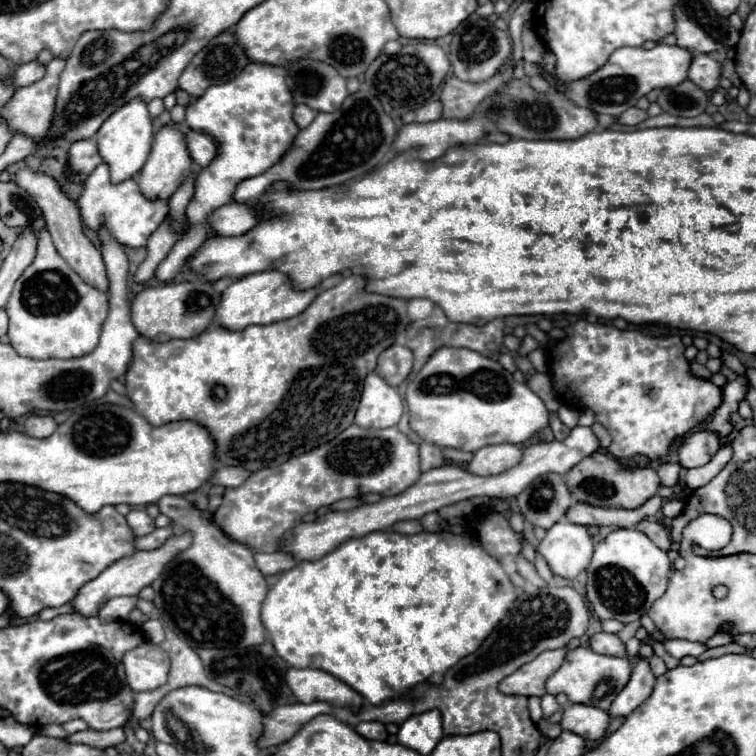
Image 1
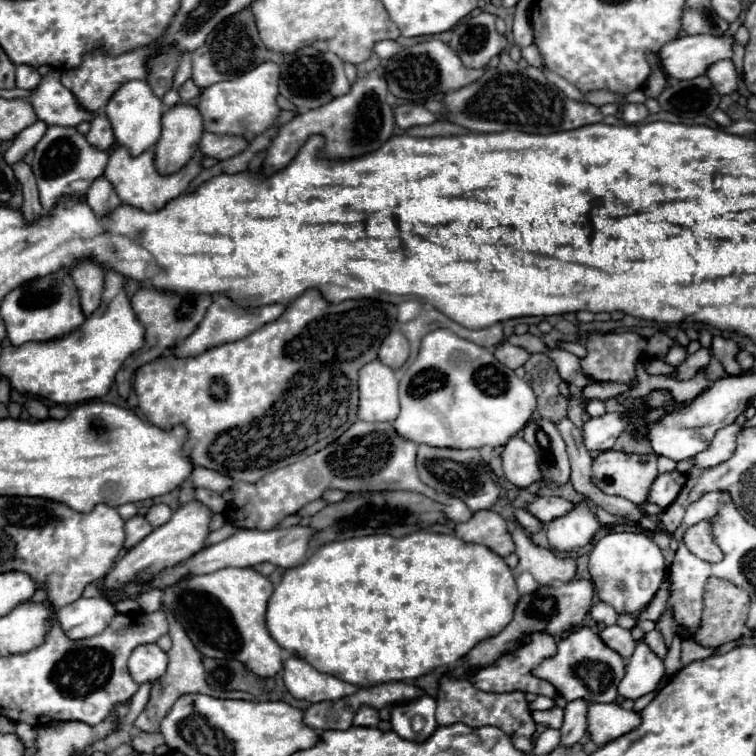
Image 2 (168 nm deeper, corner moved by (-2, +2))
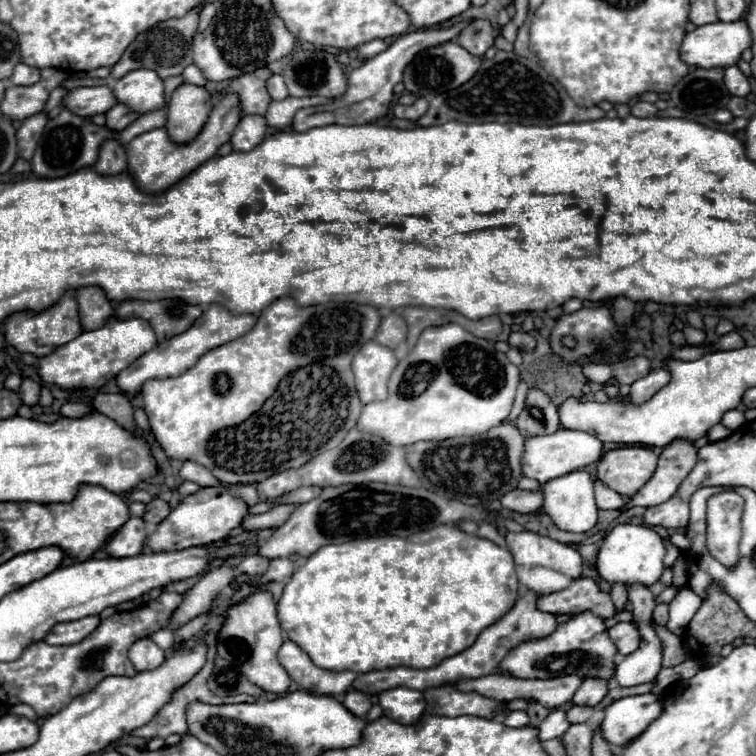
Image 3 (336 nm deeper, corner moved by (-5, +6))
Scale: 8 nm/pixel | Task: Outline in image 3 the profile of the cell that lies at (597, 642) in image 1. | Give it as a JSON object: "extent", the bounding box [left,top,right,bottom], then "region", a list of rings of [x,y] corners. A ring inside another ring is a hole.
{"extent":[609,623,641,655],"region":[[[617,623],[615,627],[609,629],[609,637],[611,637],[611,641],[615,643],[615,647],[621,655],[633,653],[639,647],[639,641],[641,641],[637,627],[631,625],[631,623]]]}

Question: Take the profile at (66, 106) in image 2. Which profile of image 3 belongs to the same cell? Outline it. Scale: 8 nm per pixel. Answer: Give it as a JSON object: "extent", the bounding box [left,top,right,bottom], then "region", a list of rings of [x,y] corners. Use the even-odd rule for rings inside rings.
{"extent":[63,85,117,117],"region":[[[97,85],[97,87],[77,87],[71,89],[65,99],[63,107],[71,109],[81,117],[91,117],[97,113],[107,113],[117,103],[111,87]]]}

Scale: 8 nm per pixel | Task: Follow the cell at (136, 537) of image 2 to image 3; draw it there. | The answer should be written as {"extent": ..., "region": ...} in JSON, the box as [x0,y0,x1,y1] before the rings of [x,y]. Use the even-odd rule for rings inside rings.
{"extent":[105,517,147,557],"region":[[[131,517],[105,545],[109,557],[133,557],[143,553],[147,539],[145,521],[141,517]]]}

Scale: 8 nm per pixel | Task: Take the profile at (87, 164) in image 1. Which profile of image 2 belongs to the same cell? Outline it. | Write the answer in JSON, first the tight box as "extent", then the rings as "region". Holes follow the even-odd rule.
{"extent":[86,115,114,151],"region":[[[98,115],[92,119],[86,141],[90,141],[90,145],[94,145],[94,149],[106,149],[106,151],[114,145],[112,127],[104,115]]]}

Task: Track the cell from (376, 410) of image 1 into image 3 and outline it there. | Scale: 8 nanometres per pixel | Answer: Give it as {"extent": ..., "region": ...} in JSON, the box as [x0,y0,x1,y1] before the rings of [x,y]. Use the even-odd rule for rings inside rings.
{"extent":[353,341,397,403],"region":[[[367,341],[361,345],[353,357],[355,389],[361,403],[387,399],[387,381],[397,365],[393,349],[379,345],[377,341]]]}

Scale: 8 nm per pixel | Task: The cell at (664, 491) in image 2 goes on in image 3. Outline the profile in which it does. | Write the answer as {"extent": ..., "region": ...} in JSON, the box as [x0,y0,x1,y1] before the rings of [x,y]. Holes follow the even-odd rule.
{"extent":[621,439,697,511],"region":[[[687,439],[671,441],[659,455],[659,463],[653,477],[631,497],[629,503],[621,507],[621,511],[627,511],[637,505],[653,507],[665,503],[667,499],[671,499],[681,481],[695,467],[695,463],[697,463],[697,449],[691,441]]]}

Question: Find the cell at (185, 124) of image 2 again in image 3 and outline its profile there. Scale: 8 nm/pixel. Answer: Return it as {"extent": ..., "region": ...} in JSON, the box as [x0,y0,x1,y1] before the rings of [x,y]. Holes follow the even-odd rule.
{"extent":[167,83,213,143],"region":[[[183,83],[175,89],[167,109],[167,131],[175,143],[187,143],[197,137],[213,109],[205,87]]]}

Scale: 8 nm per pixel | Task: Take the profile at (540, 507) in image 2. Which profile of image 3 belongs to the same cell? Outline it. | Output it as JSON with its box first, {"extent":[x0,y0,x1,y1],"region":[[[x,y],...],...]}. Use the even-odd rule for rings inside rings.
{"extent":[501,489,543,515],"region":[[[513,489],[501,497],[501,507],[515,511],[515,513],[525,513],[533,515],[543,507],[543,493],[541,491],[523,491],[523,489]]]}

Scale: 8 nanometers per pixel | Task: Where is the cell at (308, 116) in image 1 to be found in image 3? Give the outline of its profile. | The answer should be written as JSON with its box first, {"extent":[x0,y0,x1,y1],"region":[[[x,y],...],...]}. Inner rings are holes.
{"extent":[267,75,289,101],"region":[[[271,75],[269,79],[267,79],[267,91],[269,91],[269,95],[275,99],[275,101],[279,101],[279,99],[285,99],[289,93],[287,93],[287,89],[285,89],[285,81],[283,81],[283,77],[281,75]]]}

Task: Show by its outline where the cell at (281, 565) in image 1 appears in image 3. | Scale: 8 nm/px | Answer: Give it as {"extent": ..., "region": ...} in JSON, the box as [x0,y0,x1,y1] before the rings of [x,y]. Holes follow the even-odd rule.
{"extent":[237,555,269,575],"region":[[[249,555],[237,569],[241,573],[249,573],[249,575],[261,575],[265,573],[269,567],[269,559],[265,557],[259,557],[259,555]]]}

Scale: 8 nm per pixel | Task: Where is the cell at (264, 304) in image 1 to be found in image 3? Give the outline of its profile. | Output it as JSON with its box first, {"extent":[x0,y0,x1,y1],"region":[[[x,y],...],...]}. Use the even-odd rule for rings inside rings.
{"extent":[115,303,257,397],"region":[[[213,303],[213,305],[209,305],[203,311],[203,315],[185,333],[161,341],[155,349],[151,349],[149,353],[141,355],[127,369],[123,369],[115,377],[117,379],[117,387],[127,397],[135,397],[141,391],[143,383],[149,381],[149,379],[153,379],[153,377],[177,377],[177,375],[185,373],[185,369],[191,369],[199,361],[199,357],[203,353],[207,353],[209,349],[215,349],[215,347],[219,347],[223,343],[229,343],[229,341],[241,337],[241,335],[245,335],[255,325],[255,321],[257,321],[255,315],[237,315],[237,317],[231,317],[231,313],[225,307]]]}

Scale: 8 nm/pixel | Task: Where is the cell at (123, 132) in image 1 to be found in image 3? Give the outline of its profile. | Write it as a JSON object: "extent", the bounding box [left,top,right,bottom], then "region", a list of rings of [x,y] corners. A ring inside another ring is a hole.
{"extent":[113,69,163,113],"region":[[[135,69],[115,81],[113,93],[131,111],[149,113],[163,107],[163,81],[151,69]]]}

